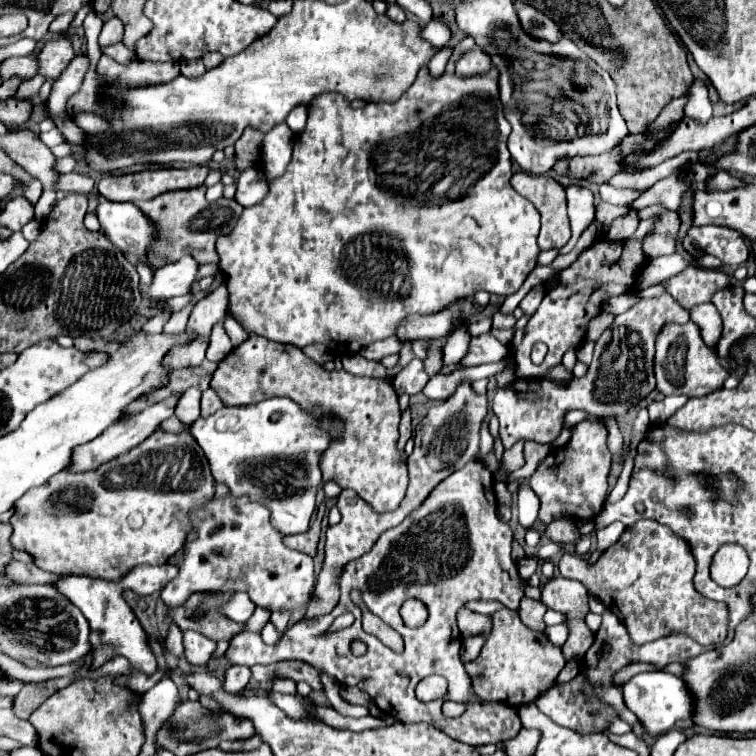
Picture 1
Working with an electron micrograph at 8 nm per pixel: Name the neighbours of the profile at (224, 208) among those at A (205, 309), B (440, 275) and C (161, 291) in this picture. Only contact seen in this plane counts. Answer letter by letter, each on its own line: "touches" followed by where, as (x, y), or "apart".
A: apart
B: touches (225, 234)
C: touches (178, 259)

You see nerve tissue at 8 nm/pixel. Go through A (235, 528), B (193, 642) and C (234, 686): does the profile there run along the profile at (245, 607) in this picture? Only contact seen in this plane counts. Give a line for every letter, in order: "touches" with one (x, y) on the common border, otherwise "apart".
A: touches (247, 595)
B: apart
C: apart

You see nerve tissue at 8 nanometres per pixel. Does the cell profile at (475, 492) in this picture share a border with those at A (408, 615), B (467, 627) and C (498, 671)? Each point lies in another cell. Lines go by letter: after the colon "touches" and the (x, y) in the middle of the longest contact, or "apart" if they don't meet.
A: touches (402, 620)
B: touches (456, 621)
C: touches (486, 701)

